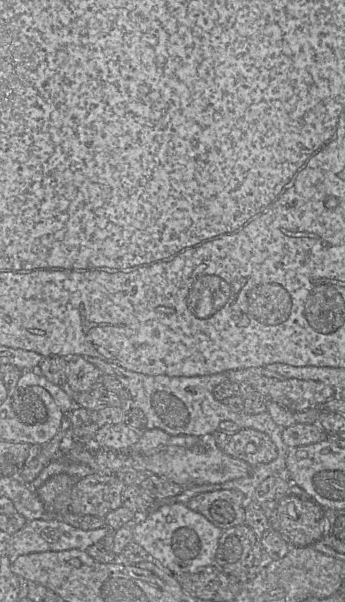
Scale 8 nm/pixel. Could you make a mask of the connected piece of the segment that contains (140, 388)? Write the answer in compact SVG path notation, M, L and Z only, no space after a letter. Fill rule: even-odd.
M95 357L85 358L95 365L102 374L113 376L122 384L131 397L132 408L138 408L144 413L147 420L146 429L161 429L170 435L190 435L208 439L218 430L222 421L231 421L242 429L255 429L266 433L276 445L277 457L269 463L252 466L247 476L221 484L203 484L184 488L183 492L177 496L155 500L152 512L163 505L187 504L191 498L198 494L223 489L238 490L246 496L247 500L253 500L255 489L265 479L274 475L286 475L286 457L289 447L282 439L284 427L277 425L267 411L259 414L236 413L215 399L213 390L227 379L226 374L217 373L201 376L147 375L124 369Z

